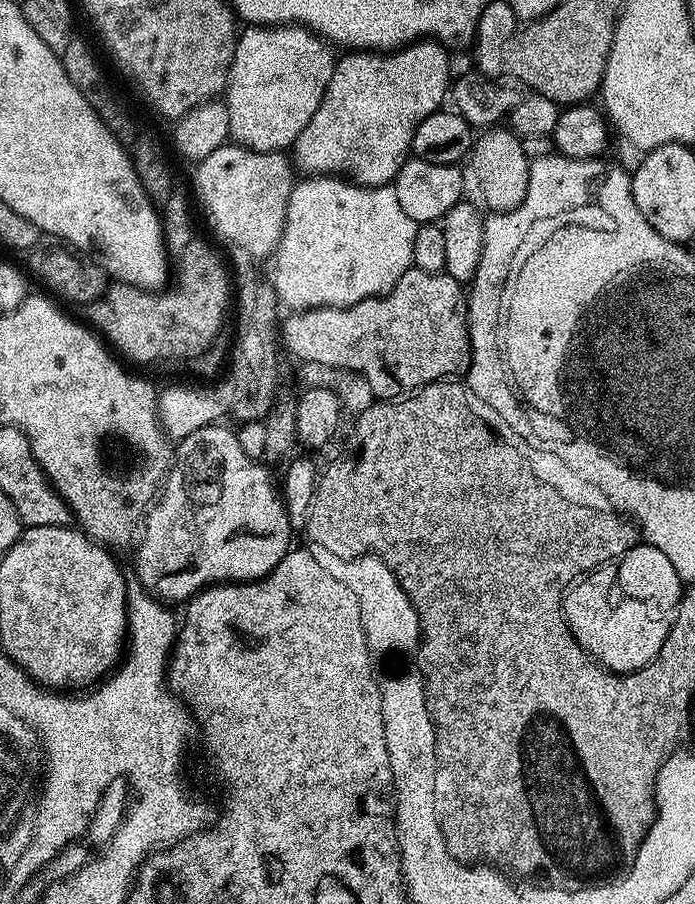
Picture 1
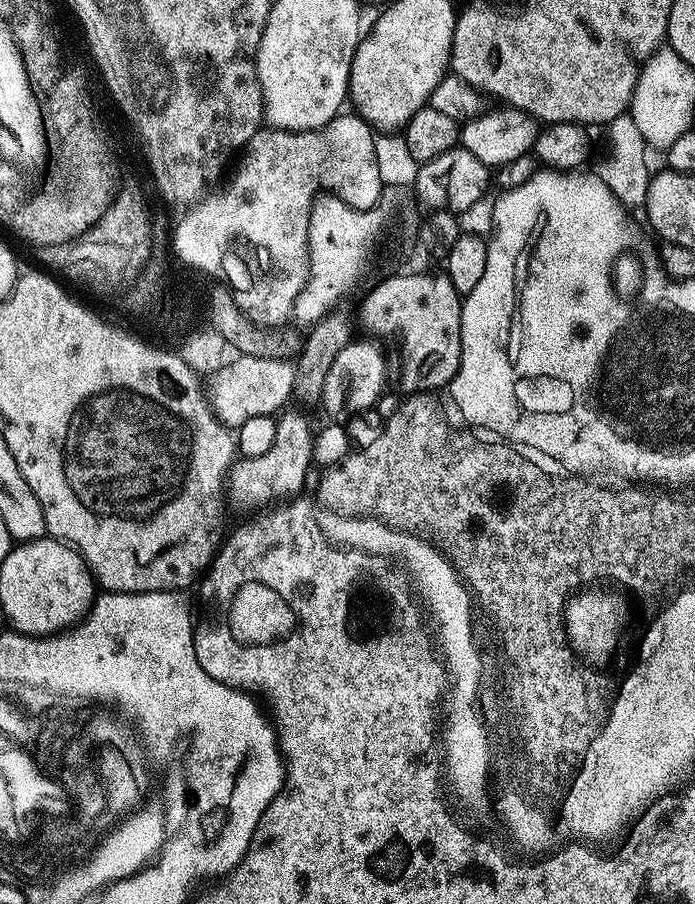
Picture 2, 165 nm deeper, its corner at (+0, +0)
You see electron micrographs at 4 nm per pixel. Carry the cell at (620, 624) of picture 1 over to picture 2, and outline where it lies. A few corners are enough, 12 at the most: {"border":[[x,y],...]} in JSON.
{"border":[[612,588],[575,591],[564,608],[568,644],[607,667],[628,608]]}

